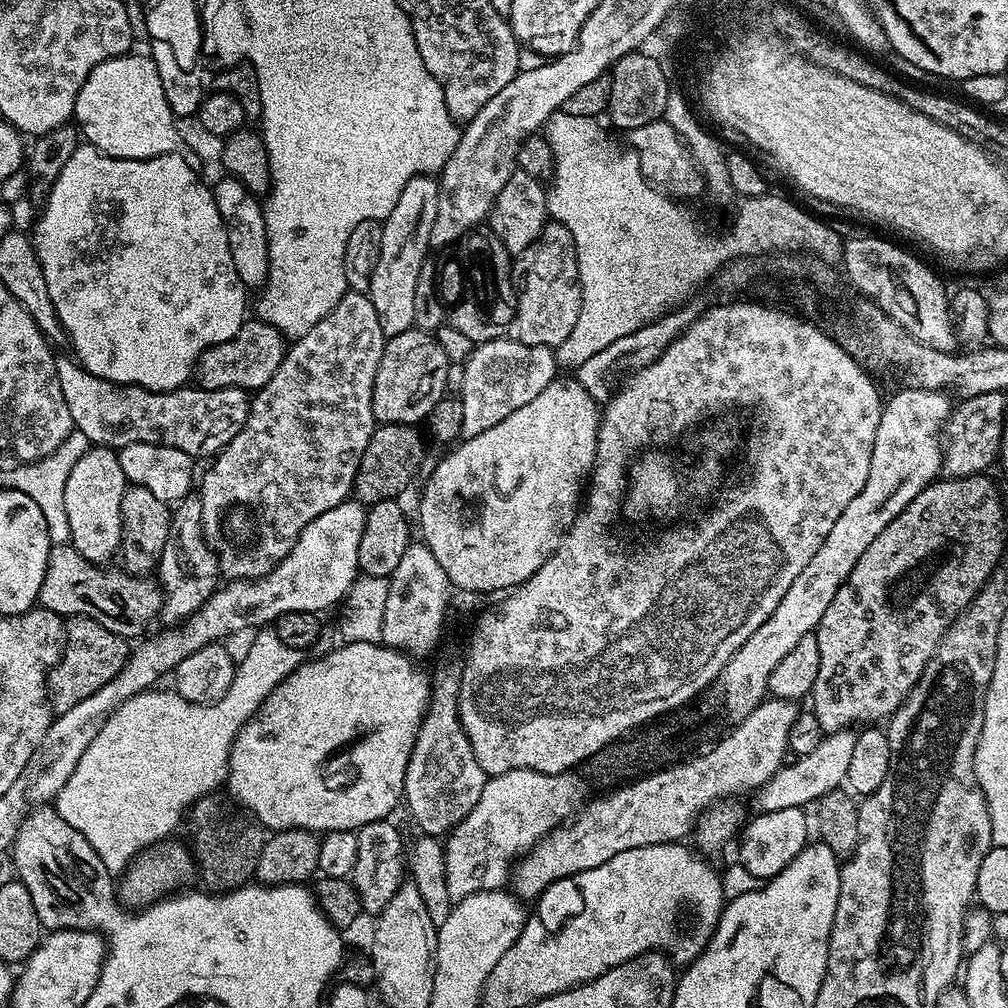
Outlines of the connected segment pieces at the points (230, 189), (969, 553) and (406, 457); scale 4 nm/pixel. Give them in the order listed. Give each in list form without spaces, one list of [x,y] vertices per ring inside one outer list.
[[[225,175],[224,180],[211,185],[212,197],[218,206],[218,214],[222,214],[222,226],[226,226],[226,238],[230,242],[230,258],[234,262],[234,270],[238,270],[238,278],[245,289],[263,289],[268,281],[268,239],[266,238],[266,222],[261,201],[252,192],[242,186],[233,176]]]
[[[981,474],[937,478],[926,485],[918,494],[918,498],[914,498],[914,502],[910,502],[910,506],[906,506],[906,510],[902,510],[902,514],[898,514],[898,518],[894,518],[894,522],[890,522],[886,530],[882,530],[882,534],[878,534],[878,538],[870,542],[870,546],[866,546],[866,554],[858,558],[846,582],[838,590],[838,594],[834,594],[834,602],[826,606],[826,614],[822,614],[822,622],[818,622],[814,633],[818,642],[818,678],[814,678],[814,686],[810,693],[810,701],[812,700],[810,710],[818,718],[821,733],[845,731],[855,720],[861,720],[859,722],[861,725],[872,726],[891,718],[904,705],[905,698],[912,693],[913,686],[918,682],[922,670],[930,662],[934,650],[940,645],[940,639],[946,634],[948,627],[960,617],[965,608],[969,608],[978,590],[982,590],[982,586],[990,578],[994,566],[1000,560],[1000,555],[1006,551],[1004,504],[1000,501],[1000,492],[990,477],[991,475]]]
[[[382,424],[372,432],[359,463],[353,484],[353,497],[365,506],[399,497],[411,482],[424,456],[424,444],[413,425]]]

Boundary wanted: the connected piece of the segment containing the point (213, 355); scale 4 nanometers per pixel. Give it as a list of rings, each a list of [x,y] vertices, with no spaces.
[[[259,318],[245,319],[234,338],[218,346],[210,346],[200,355],[194,373],[195,383],[208,392],[223,388],[261,388],[266,386],[266,382],[270,382],[270,378],[274,378],[278,366],[282,366],[285,351],[286,338],[278,329]]]

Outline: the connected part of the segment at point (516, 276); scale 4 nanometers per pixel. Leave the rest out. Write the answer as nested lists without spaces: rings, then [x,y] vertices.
[[[557,222],[544,225],[542,234],[512,260],[512,286],[516,290],[516,318],[511,335],[526,346],[555,349],[574,330],[580,309],[580,275],[574,238]]]

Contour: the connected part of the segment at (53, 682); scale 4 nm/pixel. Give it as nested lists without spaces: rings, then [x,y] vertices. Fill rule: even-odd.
[[[85,616],[67,617],[64,625],[64,653],[55,668],[48,673],[48,702],[53,713],[59,714],[78,706],[82,698],[94,694],[98,686],[106,686],[128,661],[130,644],[125,637],[115,636],[106,626]]]

